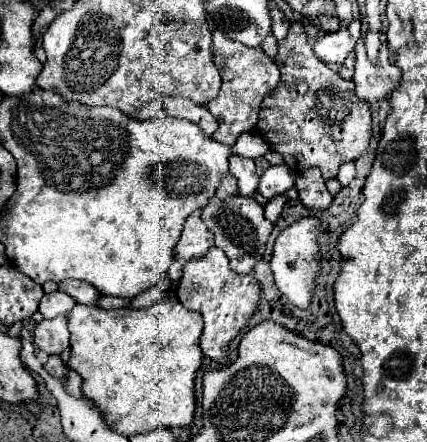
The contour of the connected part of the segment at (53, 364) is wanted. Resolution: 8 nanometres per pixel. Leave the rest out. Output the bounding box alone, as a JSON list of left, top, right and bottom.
[45,356,67,378]

